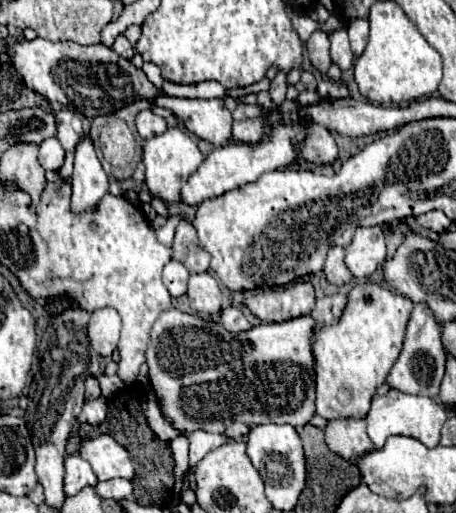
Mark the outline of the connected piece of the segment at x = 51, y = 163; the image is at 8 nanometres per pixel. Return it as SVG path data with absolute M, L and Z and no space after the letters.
M52 136L46 138L40 146L38 146L38 160L46 170L60 170L62 162L64 162L64 148L60 146L60 142Z

